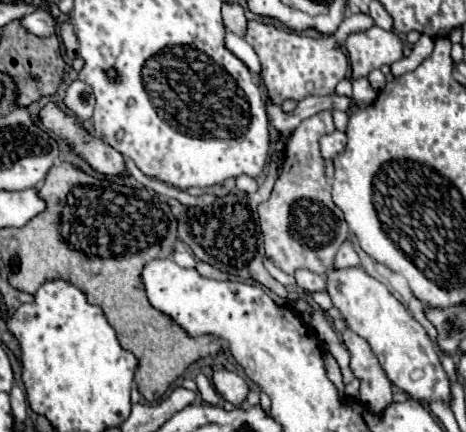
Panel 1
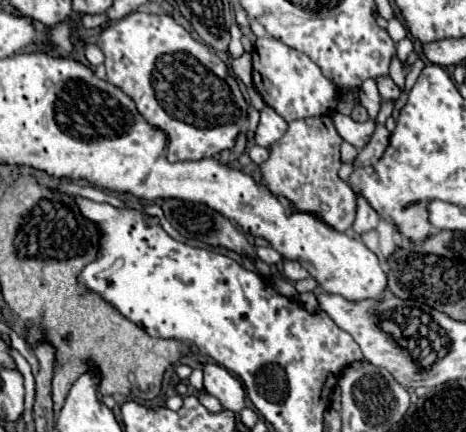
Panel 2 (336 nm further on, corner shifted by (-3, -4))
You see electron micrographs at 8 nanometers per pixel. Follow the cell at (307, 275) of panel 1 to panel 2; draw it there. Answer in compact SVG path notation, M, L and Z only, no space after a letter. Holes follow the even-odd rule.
M285 259L283 273L285 273L285 277L291 279L291 281L301 281L301 279L307 279L307 277L309 277L309 273L307 273L297 261L289 261L289 259Z

